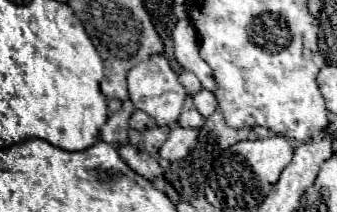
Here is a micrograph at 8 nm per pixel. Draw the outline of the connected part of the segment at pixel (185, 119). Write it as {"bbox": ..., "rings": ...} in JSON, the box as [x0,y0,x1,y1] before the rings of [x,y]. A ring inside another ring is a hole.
{"bbox":[179,97,205,129],"rings":[[[187,97],[187,99],[185,99],[185,105],[183,105],[183,111],[181,111],[181,115],[179,115],[179,125],[199,129],[199,127],[203,127],[203,123],[205,123],[205,119],[203,119],[203,117],[199,115],[199,111],[195,109],[193,99]]]}

